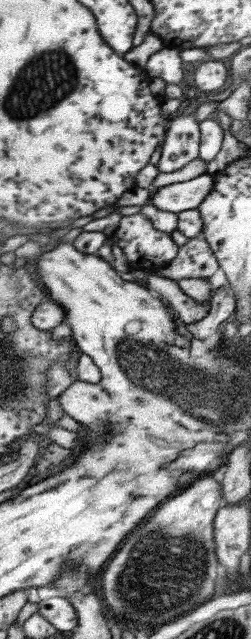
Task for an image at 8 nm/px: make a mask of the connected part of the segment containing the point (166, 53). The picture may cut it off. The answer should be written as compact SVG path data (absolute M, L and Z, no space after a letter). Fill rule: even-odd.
M164 48L153 54L143 67L150 76L162 78L167 84L181 84L184 80L184 64L180 51L181 48Z

